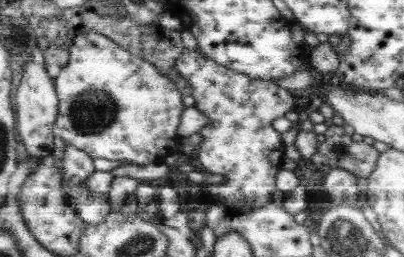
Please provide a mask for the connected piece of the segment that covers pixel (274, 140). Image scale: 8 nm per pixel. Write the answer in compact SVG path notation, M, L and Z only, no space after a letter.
M185 49L178 56L174 67L192 86L190 95L195 98L195 104L199 112L210 118L210 123L198 130L198 133L203 136L203 142L197 146L199 153L194 161L203 172L221 174L221 176L227 178L221 184L204 185L204 191L209 194L208 198L211 198L211 200L213 198L215 202L226 207L259 208L269 204L271 194L275 190L275 176L282 169L281 160L283 160L283 142L281 142L281 134L273 128L273 120L285 116L287 110L293 108L291 94L287 98L287 90L283 90L282 87L279 88L276 83L249 78L249 76L245 76L245 73L235 72L233 69L217 64L214 60L190 49Z

